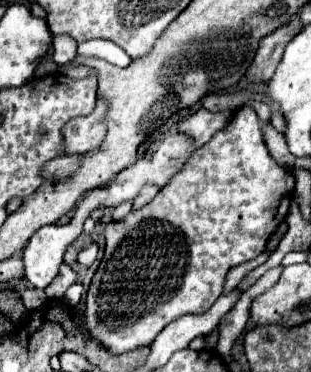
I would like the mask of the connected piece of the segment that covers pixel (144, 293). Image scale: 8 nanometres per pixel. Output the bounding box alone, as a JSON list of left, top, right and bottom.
[84,106,294,354]

